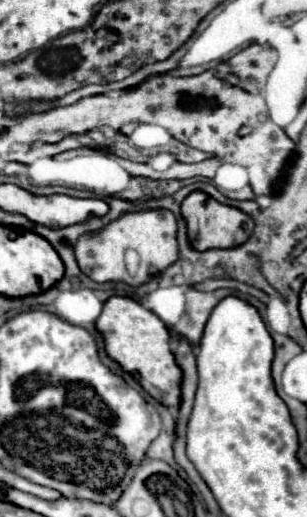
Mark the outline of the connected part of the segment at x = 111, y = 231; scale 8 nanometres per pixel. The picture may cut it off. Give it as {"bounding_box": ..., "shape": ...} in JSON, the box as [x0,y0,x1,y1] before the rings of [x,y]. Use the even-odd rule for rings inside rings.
{"bounding_box":[76,211,178,287],"shape":[[[142,211],[142,213],[126,213],[120,219],[108,223],[96,235],[80,237],[76,245],[76,261],[80,271],[88,275],[96,283],[122,281],[132,287],[140,287],[150,281],[150,277],[162,273],[166,267],[178,261],[178,243],[176,243],[176,219],[170,211]],[[124,251],[136,251],[140,257],[140,269],[132,277],[124,267]]]}

